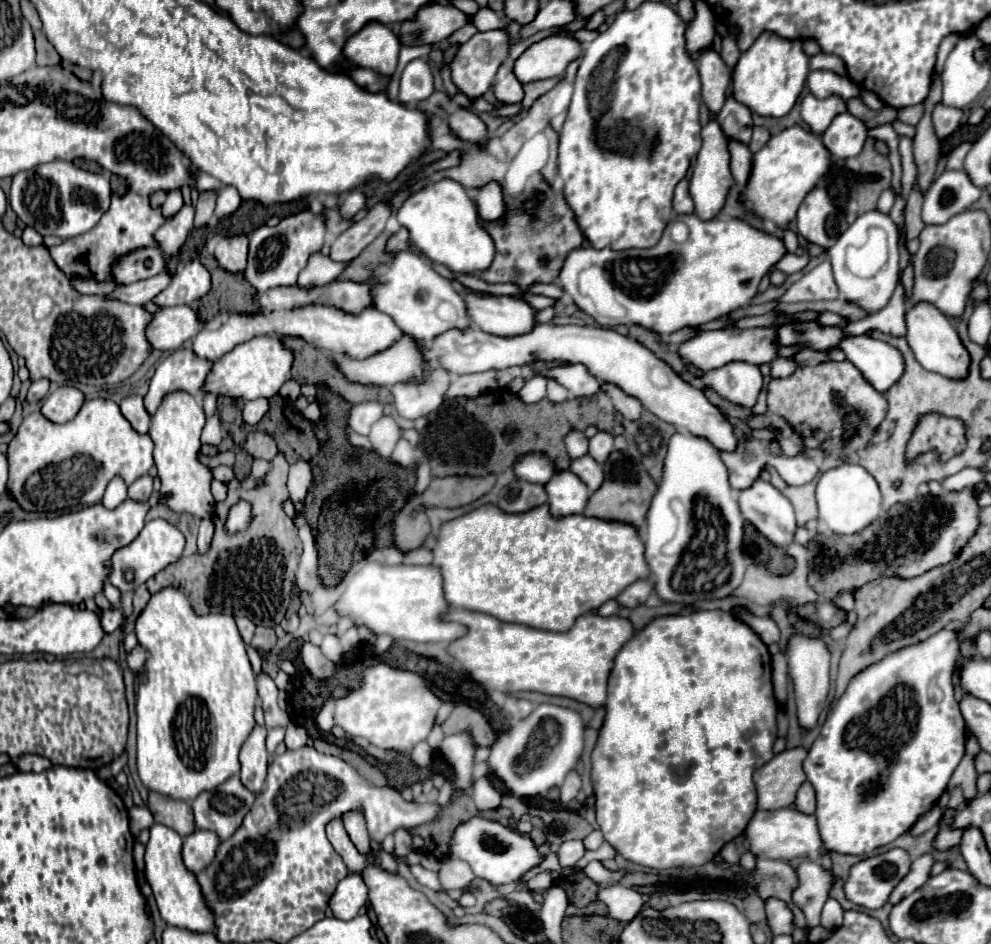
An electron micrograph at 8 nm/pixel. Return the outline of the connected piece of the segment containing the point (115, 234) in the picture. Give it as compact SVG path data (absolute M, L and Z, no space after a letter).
M128 190L124 196L112 196L110 210L102 216L100 224L86 232L84 236L76 236L72 240L64 240L60 246L50 246L50 258L58 264L58 268L68 276L82 276L82 278L96 278L100 282L110 280L110 268L116 258L124 256L124 252L132 252L142 246L156 246L152 234L166 222L160 210L150 206L148 196L140 196L138 192Z

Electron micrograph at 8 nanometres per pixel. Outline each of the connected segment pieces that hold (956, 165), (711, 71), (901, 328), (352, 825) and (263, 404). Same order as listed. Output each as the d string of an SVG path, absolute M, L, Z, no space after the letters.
M962 142L960 146L956 146L956 148L952 150L950 158L948 158L946 168L948 168L948 170L962 170L962 168L964 168L964 158L966 158L970 146L972 146L970 142Z
M714 48L700 50L698 56L698 72L702 82L702 98L712 114L720 112L726 100L726 92L730 86L730 68L724 64L720 54Z
M900 284L886 308L882 308L876 314L870 314L870 316L866 316L862 320L850 322L844 328L844 334L846 336L858 336L858 334L866 334L870 330L880 330L880 332L884 332L888 336L904 338L906 336L904 314L906 314L906 310L904 310L904 288Z
M348 812L348 816L344 816L344 826L346 826L348 836L356 844L356 848L360 848L360 852L368 854L370 860L372 860L374 854L372 854L372 848L370 848L370 838L368 838L368 832L366 832L364 816L360 812Z
M252 400L244 406L244 422L246 424L258 424L260 418L268 412L268 400Z

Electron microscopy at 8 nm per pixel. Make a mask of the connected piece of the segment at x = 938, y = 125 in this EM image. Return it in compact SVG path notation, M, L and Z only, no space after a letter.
M936 104L934 112L932 112L932 124L934 124L934 132L938 138L946 138L950 136L962 118L962 110L960 108L950 108L944 104Z

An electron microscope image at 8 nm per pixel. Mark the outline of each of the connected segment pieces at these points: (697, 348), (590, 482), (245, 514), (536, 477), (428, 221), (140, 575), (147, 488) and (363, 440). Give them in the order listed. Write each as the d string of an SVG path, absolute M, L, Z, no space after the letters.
M724 328L724 330L710 330L710 332L698 332L694 338L686 340L678 348L678 356L696 366L698 370L714 370L734 360L744 360L752 364L768 364L774 360L778 348L772 348L772 340L768 340L768 328Z
M582 456L570 462L570 470L590 488L590 492L594 492L596 488L600 488L600 484L604 482L604 472L602 466L592 458L592 456Z
M238 502L230 514L228 514L228 522L226 522L226 528L228 532L238 532L238 530L244 530L248 524L250 524L250 504L248 502Z
M524 454L514 464L514 476L532 484L546 484L552 474L552 462L544 454Z
M440 180L436 184L428 184L422 190L416 190L406 198L402 208L396 214L396 220L410 230L410 240L416 248L430 258L432 262L448 266L458 274L476 274L490 268L496 248L482 226L476 204L468 190L454 180Z
M160 518L152 520L142 528L138 538L128 548L116 550L116 554L112 556L112 572L110 572L108 580L120 592L132 592L140 584L150 580L152 576L156 576L160 570L164 570L168 564L180 560L184 546L186 546L186 538L176 526L172 526L172 524L168 524L166 520L160 520Z
M142 476L138 478L136 482L132 482L128 486L128 498L130 500L136 500L136 502L146 502L152 494L152 478L150 476Z
M344 426L344 432L346 432L346 436L348 436L348 440L350 440L350 444L352 444L352 446L370 448L370 442L368 442L368 438L366 438L366 436L362 436L362 434L358 434L358 432L354 432L350 426Z

